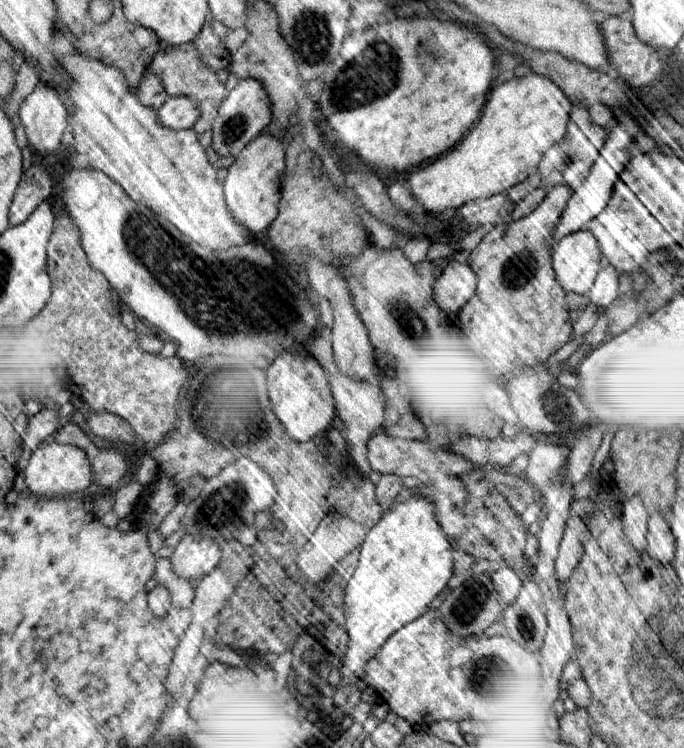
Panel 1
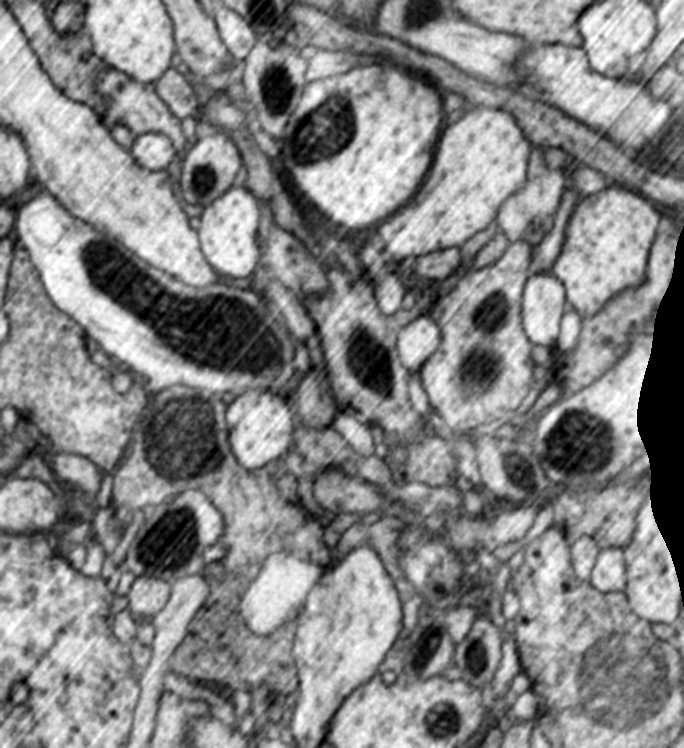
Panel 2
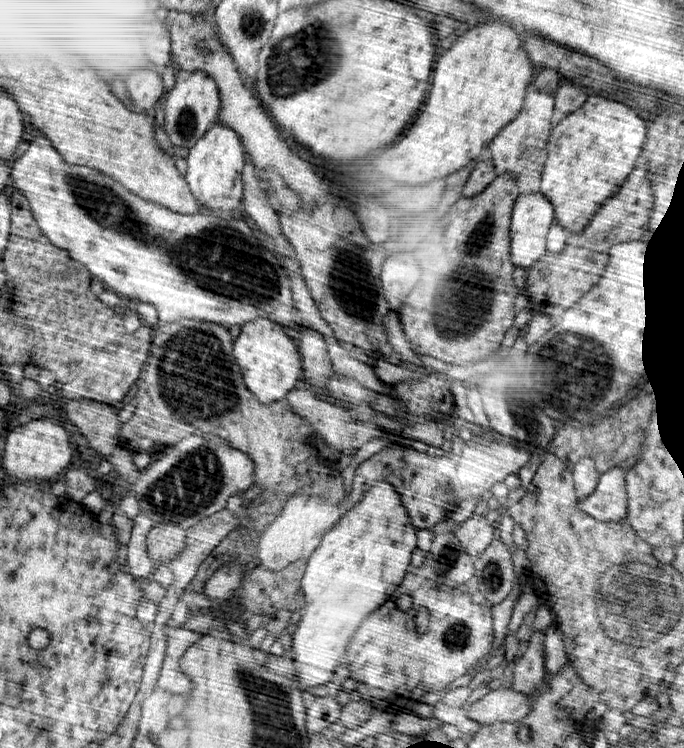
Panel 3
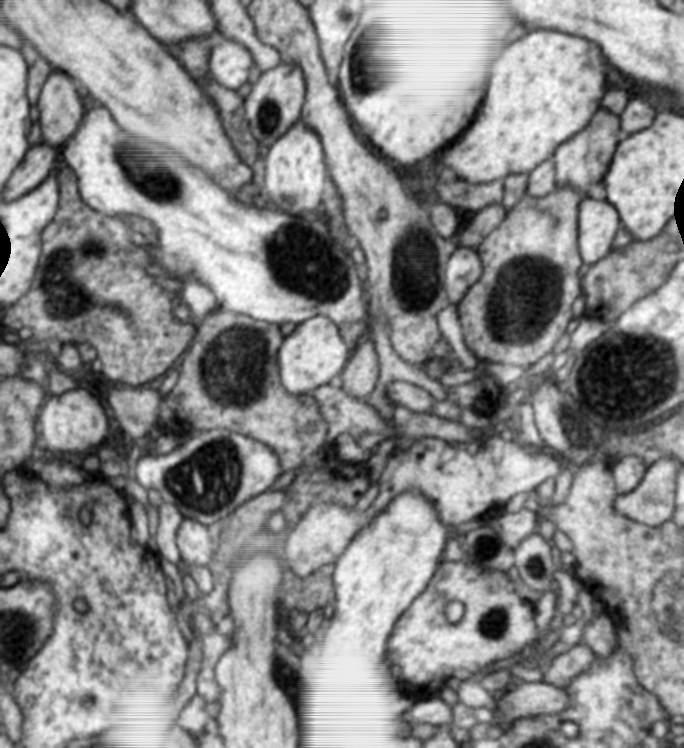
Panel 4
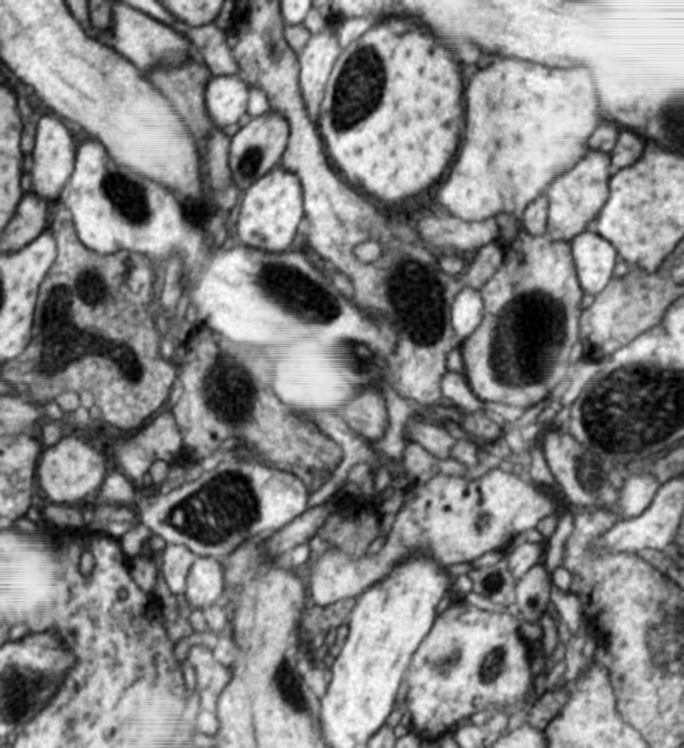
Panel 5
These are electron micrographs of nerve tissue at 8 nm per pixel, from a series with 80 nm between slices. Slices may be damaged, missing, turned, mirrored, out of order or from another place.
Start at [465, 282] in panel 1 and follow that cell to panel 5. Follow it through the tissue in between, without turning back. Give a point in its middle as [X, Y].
[467, 313]

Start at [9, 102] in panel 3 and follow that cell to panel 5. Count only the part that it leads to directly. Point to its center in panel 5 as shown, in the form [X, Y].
[53, 159]

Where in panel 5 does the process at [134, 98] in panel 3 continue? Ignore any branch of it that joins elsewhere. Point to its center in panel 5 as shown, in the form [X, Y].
[228, 97]

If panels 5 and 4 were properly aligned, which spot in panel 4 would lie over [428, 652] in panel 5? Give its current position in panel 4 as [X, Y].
[424, 609]

